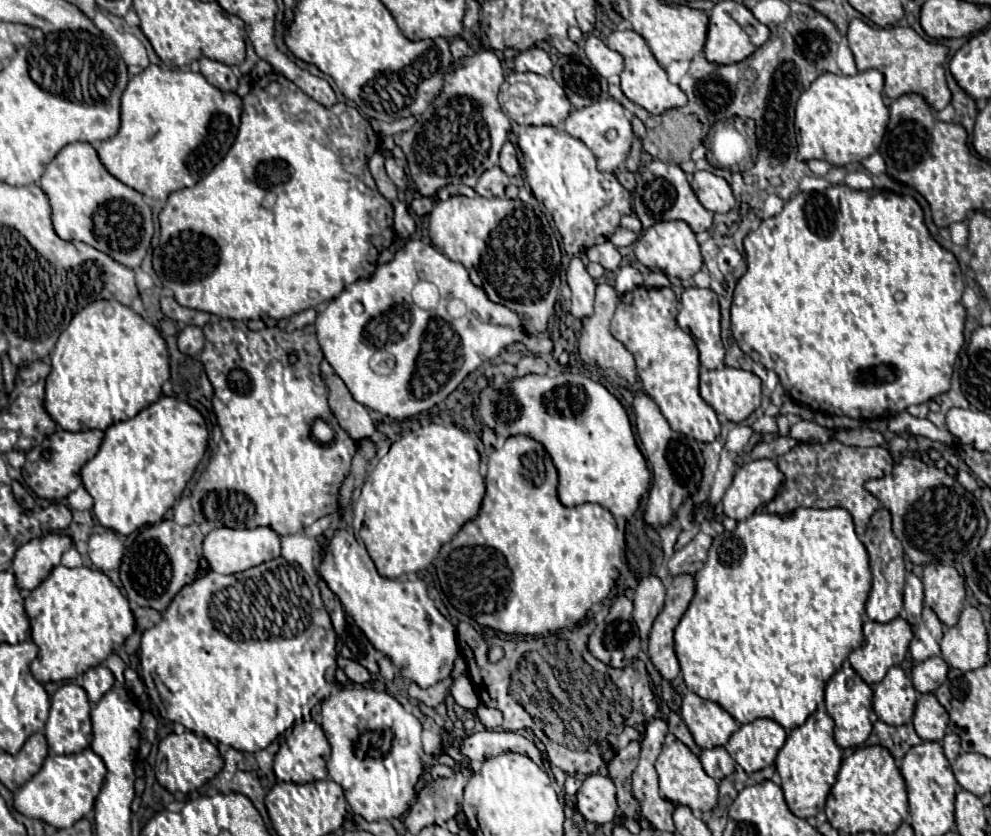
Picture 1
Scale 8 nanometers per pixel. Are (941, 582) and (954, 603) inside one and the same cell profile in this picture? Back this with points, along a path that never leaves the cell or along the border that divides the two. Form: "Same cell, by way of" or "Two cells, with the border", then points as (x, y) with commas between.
Same cell, by way of (946, 594)

